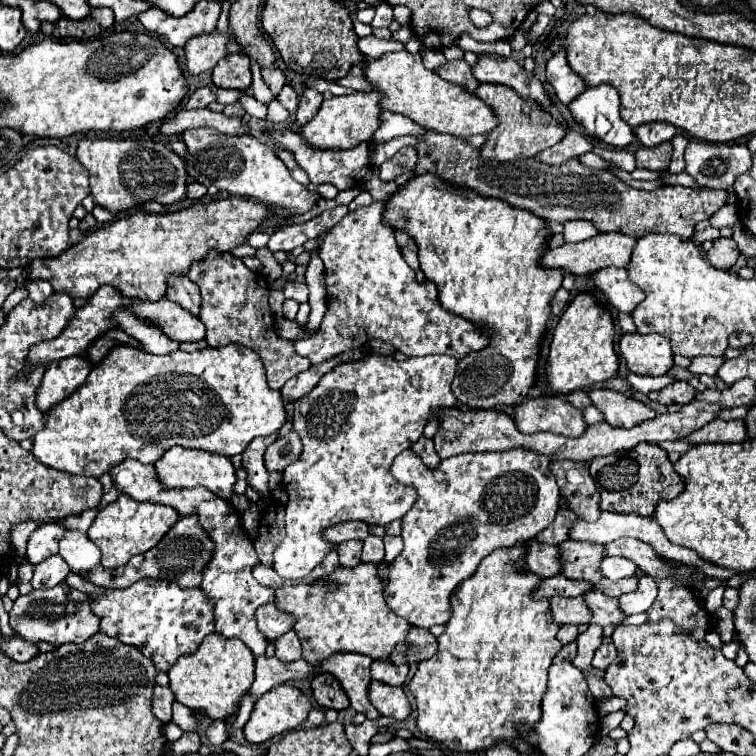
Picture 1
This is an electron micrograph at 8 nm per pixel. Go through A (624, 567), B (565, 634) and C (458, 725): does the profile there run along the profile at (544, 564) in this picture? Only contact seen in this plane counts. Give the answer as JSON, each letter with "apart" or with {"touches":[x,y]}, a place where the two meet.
{"A":"apart","B":"apart","C":{"touches":[527,565]}}

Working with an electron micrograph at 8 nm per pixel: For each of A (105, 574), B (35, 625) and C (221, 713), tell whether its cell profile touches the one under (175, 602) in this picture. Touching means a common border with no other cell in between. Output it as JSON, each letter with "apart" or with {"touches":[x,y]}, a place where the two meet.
{"A":{"touches":[155,579]},"B":{"touches":[93,612]},"C":{"touches":[192,652]}}

